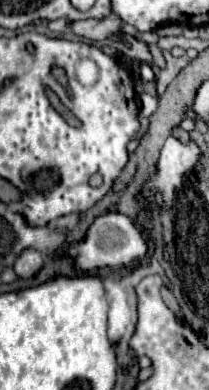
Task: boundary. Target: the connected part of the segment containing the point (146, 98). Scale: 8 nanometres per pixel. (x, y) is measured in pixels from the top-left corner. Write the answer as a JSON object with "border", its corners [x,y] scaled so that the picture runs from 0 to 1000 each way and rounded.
{"border":[[[708,238],[670,244],[670,300],[718,300],[756,274],[756,254],[718,249]]]}

